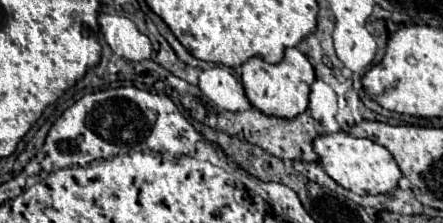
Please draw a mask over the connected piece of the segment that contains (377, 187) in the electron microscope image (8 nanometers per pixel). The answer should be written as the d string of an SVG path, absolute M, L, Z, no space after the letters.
M336 131L328 135L318 135L314 139L314 151L320 157L320 163L324 165L326 173L342 187L358 193L358 195L380 195L388 193L398 185L400 179L400 167L396 165L392 153L370 141L370 139L360 139L354 137L346 131Z

